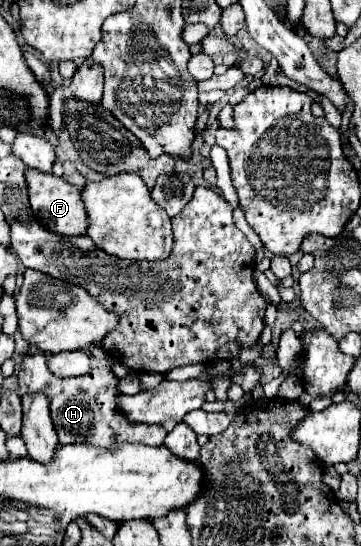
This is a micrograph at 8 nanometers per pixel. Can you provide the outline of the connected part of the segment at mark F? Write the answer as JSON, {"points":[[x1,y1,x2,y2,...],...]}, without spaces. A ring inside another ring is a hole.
{"points":[[27,170,27,186,29,186,29,200,35,216,45,224,47,230,61,234,61,236,81,236,87,230,87,214,81,200,81,192,63,178,53,174,45,174,39,170]]}

